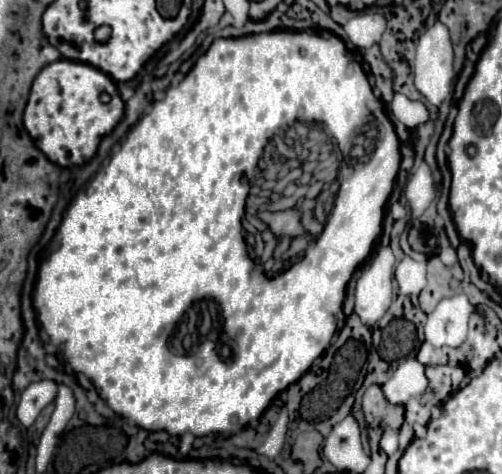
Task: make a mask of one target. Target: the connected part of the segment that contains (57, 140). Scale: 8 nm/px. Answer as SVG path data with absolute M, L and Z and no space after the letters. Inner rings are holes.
M59 59L35 77L23 123L35 145L53 163L71 167L73 163L81 165L95 155L99 139L109 135L123 117L123 105L117 83L107 77L107 73L87 63ZM101 95L109 95L107 101L101 101Z

